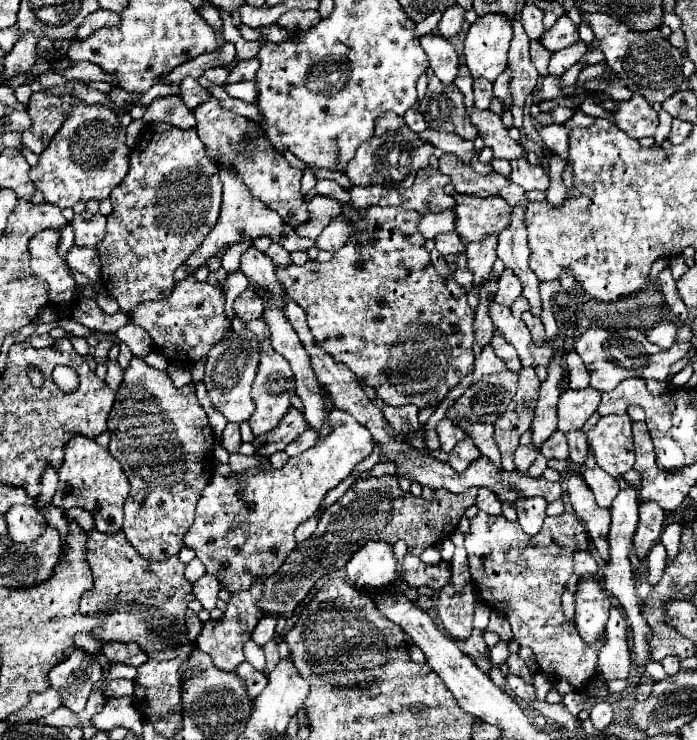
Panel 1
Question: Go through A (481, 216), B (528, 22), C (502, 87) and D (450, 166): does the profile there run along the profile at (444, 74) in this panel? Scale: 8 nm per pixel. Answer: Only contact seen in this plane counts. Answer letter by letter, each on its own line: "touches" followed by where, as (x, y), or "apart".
A: apart
B: apart
C: apart
D: apart

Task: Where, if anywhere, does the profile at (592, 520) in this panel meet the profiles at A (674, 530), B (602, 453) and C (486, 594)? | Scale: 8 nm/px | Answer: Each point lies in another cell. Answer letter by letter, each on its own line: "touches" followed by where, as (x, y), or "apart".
A: apart
B: apart
C: touches (584, 527)

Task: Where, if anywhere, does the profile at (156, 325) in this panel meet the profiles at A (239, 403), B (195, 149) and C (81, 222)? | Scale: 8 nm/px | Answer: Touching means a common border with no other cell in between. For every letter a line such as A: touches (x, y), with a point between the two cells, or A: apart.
A: touches (212, 345)
B: touches (157, 300)
C: apart

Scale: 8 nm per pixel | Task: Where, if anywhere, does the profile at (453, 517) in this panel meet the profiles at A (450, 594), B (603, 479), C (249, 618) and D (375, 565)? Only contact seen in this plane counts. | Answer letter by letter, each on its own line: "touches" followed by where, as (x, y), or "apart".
A: apart
B: apart
C: touches (262, 597)
D: touches (364, 543)

